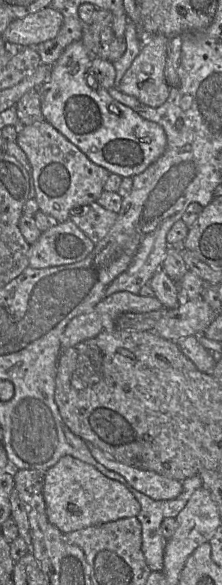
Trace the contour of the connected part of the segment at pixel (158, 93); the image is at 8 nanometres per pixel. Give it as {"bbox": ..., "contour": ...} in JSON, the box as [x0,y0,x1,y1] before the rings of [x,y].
{"bbox":[116,32,170,108],"contour":[[[139,32],[141,49],[116,89],[141,103],[157,108],[168,98],[170,87],[165,79],[169,39],[164,35]]]}

